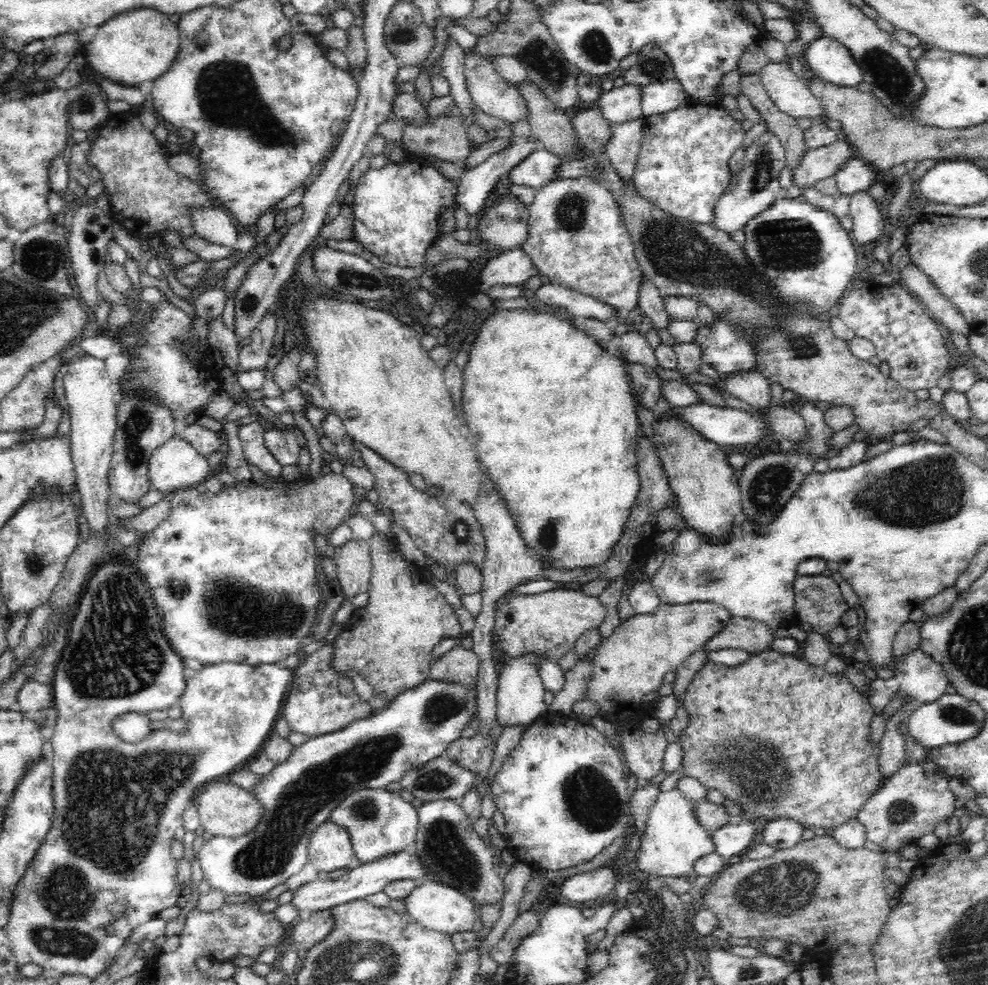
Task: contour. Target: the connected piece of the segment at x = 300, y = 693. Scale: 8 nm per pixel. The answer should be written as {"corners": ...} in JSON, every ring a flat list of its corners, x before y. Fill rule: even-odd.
{"corners":[[334,642,329,645,325,644,317,652,310,656,304,656,303,661,293,669,294,676,291,687,285,696,280,712,280,716,286,719,292,732,300,732,300,734,306,734,306,736,310,737,320,736,342,730,350,722,369,717,372,714,369,703,365,703,358,697,352,680,348,676,340,677,340,672,336,671,334,666,331,666,334,655]]}

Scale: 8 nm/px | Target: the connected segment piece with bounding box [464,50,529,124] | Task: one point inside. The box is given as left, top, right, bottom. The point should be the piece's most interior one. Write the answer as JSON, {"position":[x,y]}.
{"position":[492,94]}

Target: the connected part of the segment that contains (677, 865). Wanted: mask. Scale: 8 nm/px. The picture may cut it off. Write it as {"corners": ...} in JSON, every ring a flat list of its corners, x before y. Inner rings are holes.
{"corners":[[677,788,660,792,649,812,645,829,641,834,636,854,636,866,648,876,675,876,684,878,693,871,699,858,715,850,712,832,700,826,695,817,694,802,684,798]]}

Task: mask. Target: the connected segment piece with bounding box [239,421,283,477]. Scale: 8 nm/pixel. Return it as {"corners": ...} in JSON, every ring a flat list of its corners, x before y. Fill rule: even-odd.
{"corners":[[252,421,250,424,239,426,239,438,248,463,258,466,268,476,280,476,282,463,278,462,266,448,264,428,260,422]]}

